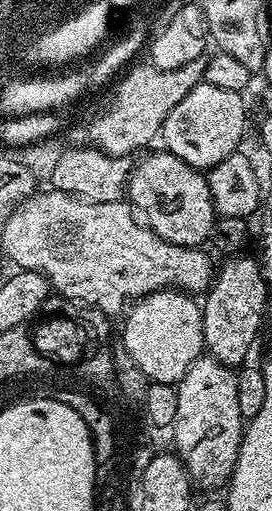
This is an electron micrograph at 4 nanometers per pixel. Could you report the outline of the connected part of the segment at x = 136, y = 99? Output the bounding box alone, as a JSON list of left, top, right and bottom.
[82,58,206,157]

